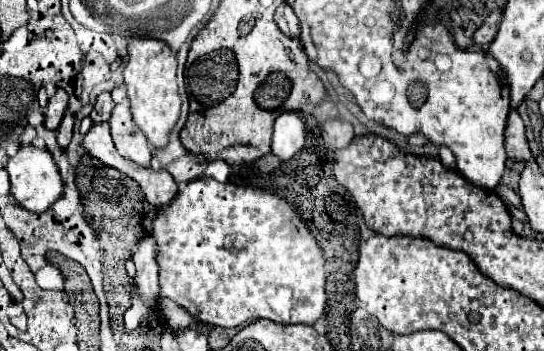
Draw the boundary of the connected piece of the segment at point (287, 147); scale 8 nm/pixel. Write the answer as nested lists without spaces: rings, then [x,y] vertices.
[[[295,112],[279,114],[279,118],[275,120],[275,126],[273,126],[271,152],[281,162],[285,162],[303,148],[303,142],[305,142],[305,126],[303,126],[303,120],[299,118],[299,114],[295,114]]]

